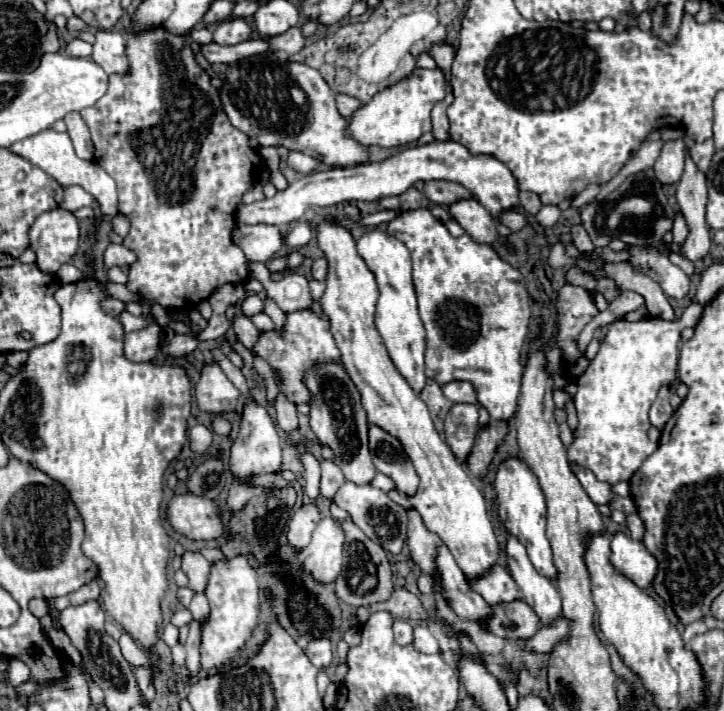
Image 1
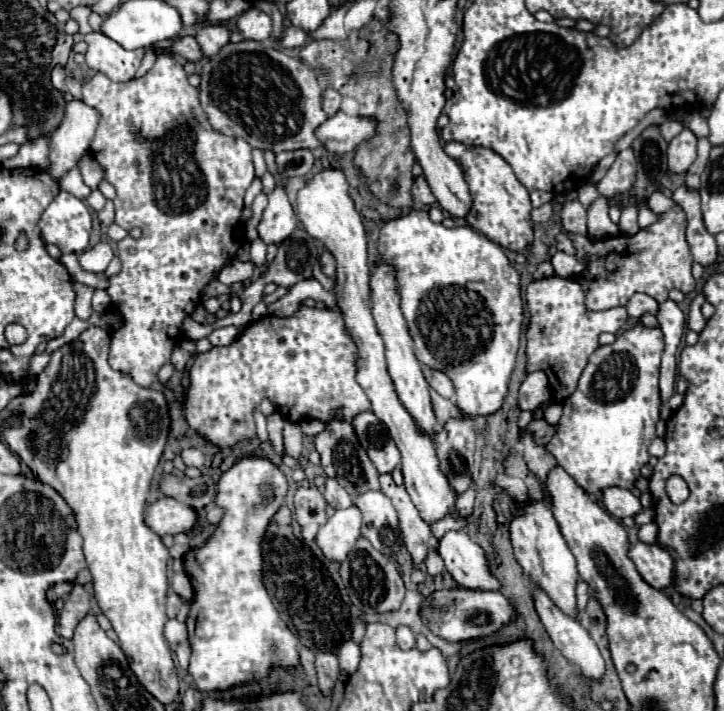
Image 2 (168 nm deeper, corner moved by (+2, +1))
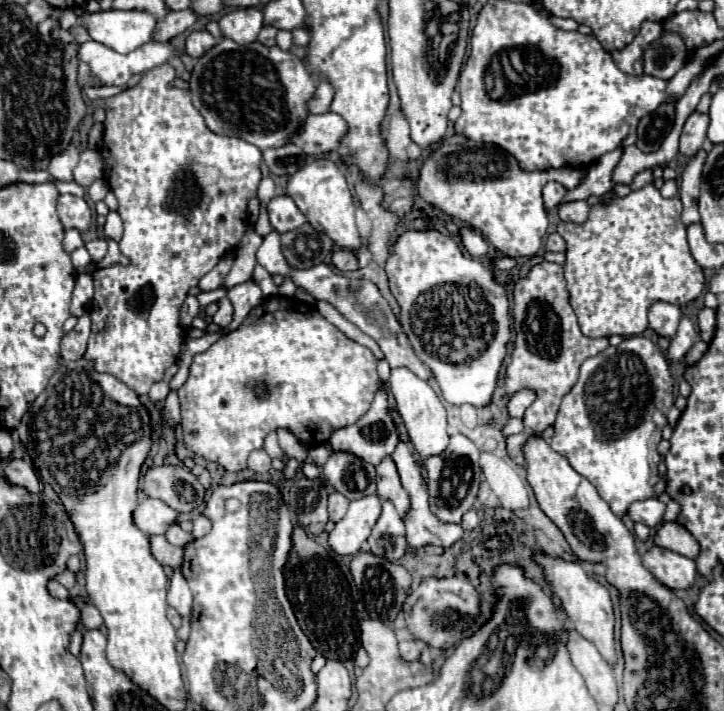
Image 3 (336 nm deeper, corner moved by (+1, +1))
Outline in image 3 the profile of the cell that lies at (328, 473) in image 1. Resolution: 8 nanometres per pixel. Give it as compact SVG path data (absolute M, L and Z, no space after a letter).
M333 492L333 494L329 496L329 520L331 520L331 522L339 522L339 520L345 516L347 506L349 506L349 500L347 500L343 494Z

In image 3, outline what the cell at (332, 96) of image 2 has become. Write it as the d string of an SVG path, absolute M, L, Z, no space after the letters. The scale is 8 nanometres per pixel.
M317 82L317 88L315 88L315 94L311 98L311 102L307 102L307 108L311 114L325 114L329 112L329 104L333 100L333 86L329 82Z

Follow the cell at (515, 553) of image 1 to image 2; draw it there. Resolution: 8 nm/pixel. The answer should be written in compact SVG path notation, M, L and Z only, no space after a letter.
M532 584L532 586L534 586L532 588L532 600L534 600L536 614L538 614L540 622L544 624L544 628L546 628L550 640L554 642L554 646L564 654L566 660L574 662L580 668L582 676L586 676L588 680L602 678L604 676L604 658L602 658L598 646L594 644L594 640L588 636L588 630L576 618L570 618L568 614L562 614L562 610L558 610L558 606L550 600L550 596L542 588L538 588L536 584Z

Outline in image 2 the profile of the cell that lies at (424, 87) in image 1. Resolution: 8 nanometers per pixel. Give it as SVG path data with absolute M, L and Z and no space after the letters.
M338 112L336 116L328 118L316 134L324 148L344 154L374 138L374 134L378 134L378 124L380 120L376 116L348 116Z

